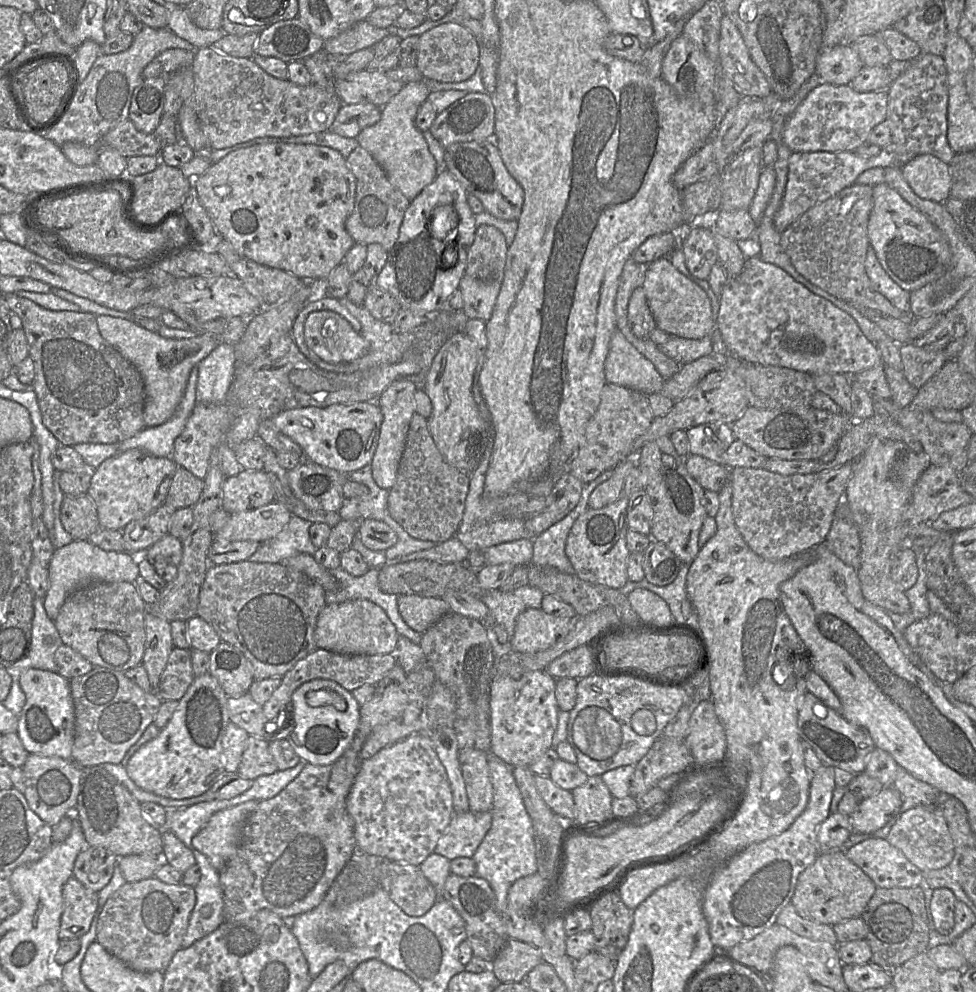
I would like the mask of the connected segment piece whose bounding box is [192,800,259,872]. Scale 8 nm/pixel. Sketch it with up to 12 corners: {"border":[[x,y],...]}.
{"border":[[258,802],[214,813],[192,845],[218,872],[236,854]]}

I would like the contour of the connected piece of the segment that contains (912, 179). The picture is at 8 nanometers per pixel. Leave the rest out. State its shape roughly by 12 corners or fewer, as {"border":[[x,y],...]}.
{"border":[[931,154],[901,167],[914,193],[943,203],[949,165]]}

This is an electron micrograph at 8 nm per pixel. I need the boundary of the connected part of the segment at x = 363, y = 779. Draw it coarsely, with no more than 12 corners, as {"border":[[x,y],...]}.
{"border":[[429,733],[363,760],[356,851],[414,866],[454,815]]}

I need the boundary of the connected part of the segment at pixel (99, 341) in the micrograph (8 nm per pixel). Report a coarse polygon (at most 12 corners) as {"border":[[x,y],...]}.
{"border":[[4,294],[62,445],[146,427],[143,378],[96,315]]}

